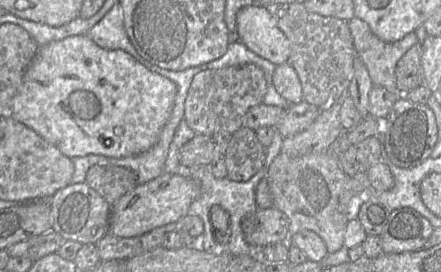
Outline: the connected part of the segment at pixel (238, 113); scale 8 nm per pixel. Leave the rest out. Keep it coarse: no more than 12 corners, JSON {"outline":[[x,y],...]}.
{"outline":[[255,64],[203,70],[184,117],[197,134],[232,135],[263,103]]}

